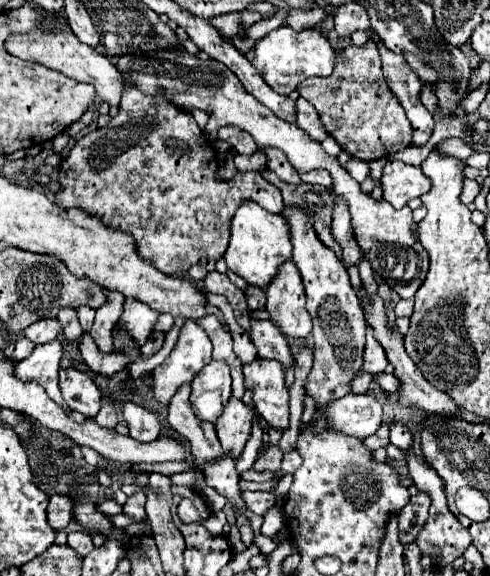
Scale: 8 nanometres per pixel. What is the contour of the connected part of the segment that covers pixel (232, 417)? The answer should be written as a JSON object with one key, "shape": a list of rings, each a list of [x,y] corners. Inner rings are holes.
{"shape":[[[230,398],[224,412],[216,420],[216,432],[224,452],[232,452],[234,460],[240,458],[244,444],[250,438],[250,426],[252,410],[242,400]]]}

